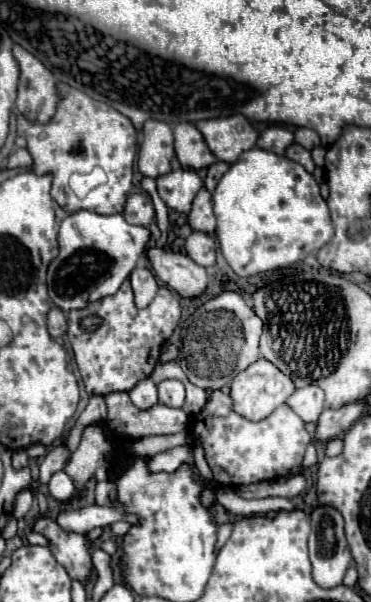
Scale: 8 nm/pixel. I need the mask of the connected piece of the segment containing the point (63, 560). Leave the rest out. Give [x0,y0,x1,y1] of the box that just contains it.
[33,517,93,585]

